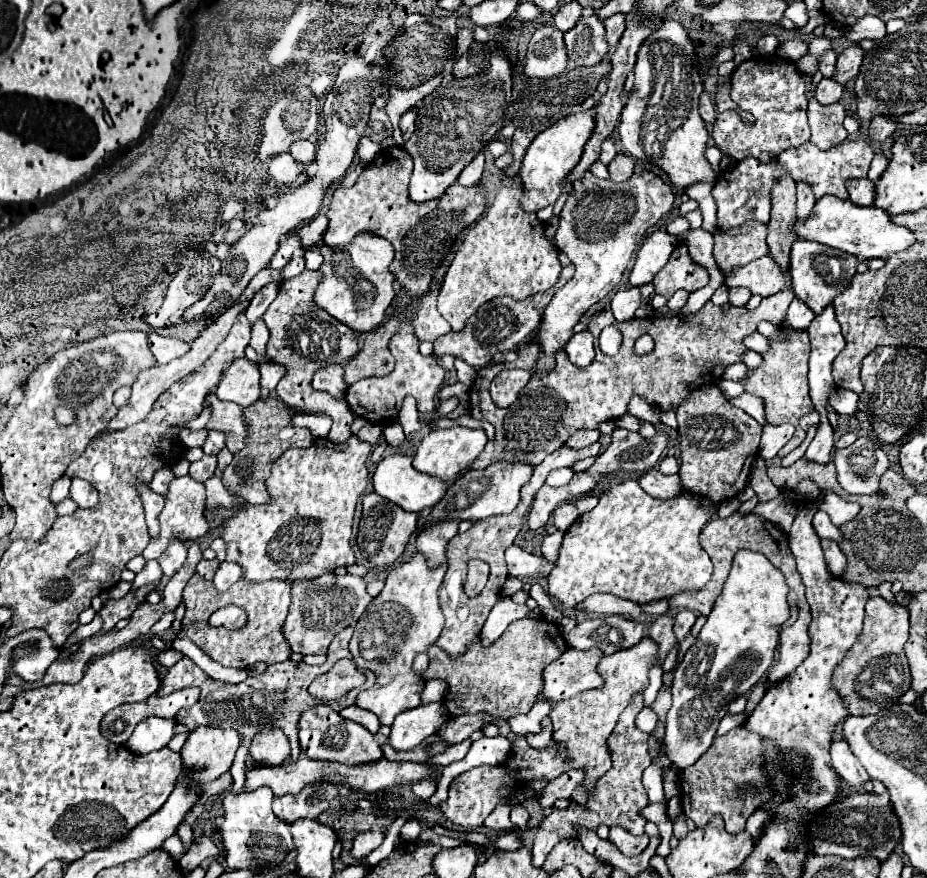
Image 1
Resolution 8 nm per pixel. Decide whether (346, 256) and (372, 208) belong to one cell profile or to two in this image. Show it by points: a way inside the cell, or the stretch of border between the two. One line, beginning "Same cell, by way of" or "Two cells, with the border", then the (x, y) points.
Two cells, with the border (323, 243), (326, 243), (331, 249), (340, 249), (342, 246), (350, 245), (355, 235), (371, 232), (388, 240), (392, 244), (394, 252)

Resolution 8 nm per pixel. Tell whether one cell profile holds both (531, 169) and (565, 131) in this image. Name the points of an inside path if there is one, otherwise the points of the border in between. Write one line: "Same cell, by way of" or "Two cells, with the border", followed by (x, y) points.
Same cell, by way of (548, 152)

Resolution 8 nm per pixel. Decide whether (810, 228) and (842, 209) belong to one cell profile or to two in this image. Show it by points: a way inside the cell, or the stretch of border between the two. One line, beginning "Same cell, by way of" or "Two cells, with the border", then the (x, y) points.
Same cell, by way of (826, 216)

